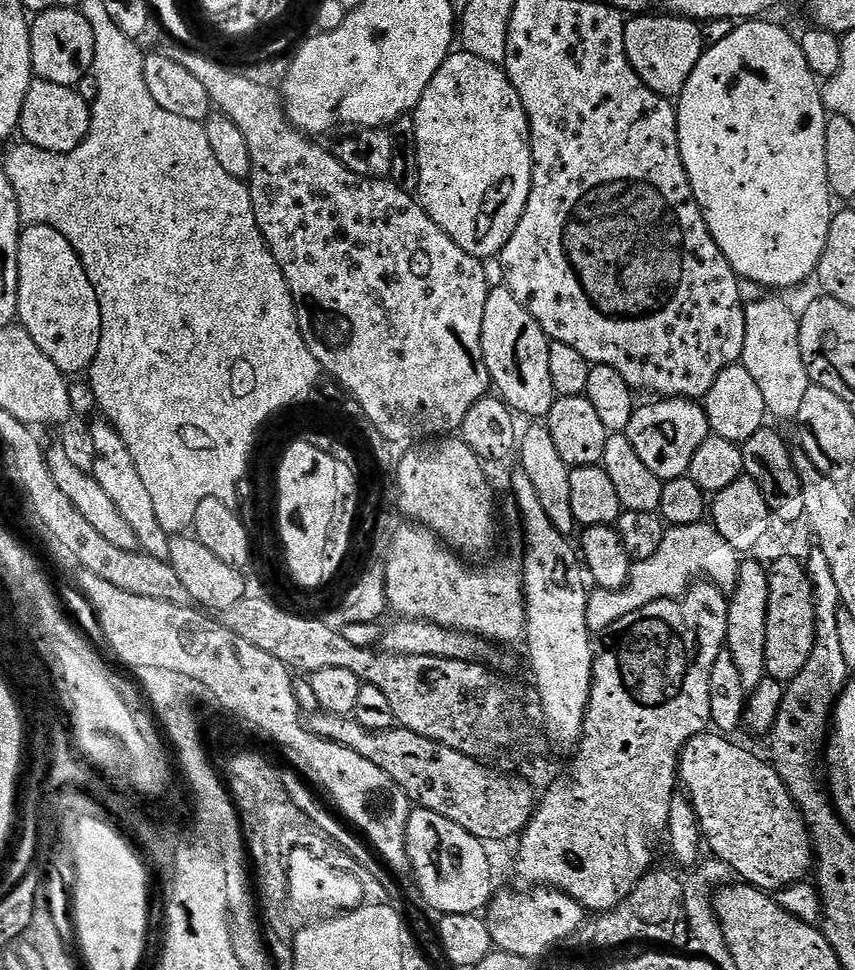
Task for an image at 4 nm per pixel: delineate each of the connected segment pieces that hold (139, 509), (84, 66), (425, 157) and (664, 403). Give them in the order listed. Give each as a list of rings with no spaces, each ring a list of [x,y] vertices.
[[[103,418],[96,419],[89,423],[95,449],[94,466],[90,475],[97,480],[99,486],[102,486],[103,492],[110,497],[117,510],[137,534],[140,542],[139,551],[150,554],[150,558],[162,558],[168,561],[173,537],[166,530],[162,530],[162,522],[158,522],[154,501],[138,475],[138,466],[134,466],[134,458],[130,458],[130,450],[126,450],[126,442],[122,442],[118,430],[112,423]]]
[[[52,8],[37,13],[30,24],[31,62],[33,73],[42,80],[54,82],[55,85],[75,87],[79,81],[91,73],[94,60],[94,32],[81,9]]]
[[[463,50],[453,51],[442,62],[438,74],[434,74],[430,86],[426,86],[418,106],[414,109],[414,115],[411,117],[411,120],[412,128],[416,131],[416,168],[420,171],[419,203],[424,205],[424,210],[429,218],[451,240],[458,242],[458,246],[462,246],[462,250],[466,250],[466,254],[475,256],[481,262],[488,262],[491,256],[492,259],[499,257],[500,252],[506,246],[506,242],[510,242],[510,238],[526,210],[526,202],[530,198],[530,190],[532,189],[533,166],[532,135],[528,129],[528,115],[522,106],[522,98],[518,98],[518,90],[514,90],[514,86],[508,81],[507,72],[504,71],[501,65],[482,62],[482,58],[474,58],[474,54],[469,52]]]
[[[656,398],[653,404],[642,403],[635,409],[627,435],[646,466],[663,482],[677,480],[687,473],[690,458],[710,434],[708,419],[697,401],[683,398]]]

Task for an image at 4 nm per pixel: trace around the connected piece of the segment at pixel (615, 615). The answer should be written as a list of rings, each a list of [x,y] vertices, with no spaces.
[[[710,522],[669,527],[654,558],[633,563],[626,586],[618,590],[596,588],[589,595],[588,628],[593,634],[607,633],[614,622],[626,618],[626,614],[634,614],[634,610],[642,610],[642,606],[650,606],[659,600],[677,599],[701,578],[715,584],[725,594],[730,594],[738,582],[741,559],[741,553],[736,552],[734,546],[730,546],[730,542],[726,542],[726,538],[722,538]]]

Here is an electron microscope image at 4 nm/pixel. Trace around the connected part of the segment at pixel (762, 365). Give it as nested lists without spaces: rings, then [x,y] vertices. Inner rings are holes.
[[[764,296],[747,303],[744,309],[746,336],[740,362],[758,385],[769,415],[793,421],[800,412],[806,393],[812,387],[801,352],[800,321],[782,300]]]

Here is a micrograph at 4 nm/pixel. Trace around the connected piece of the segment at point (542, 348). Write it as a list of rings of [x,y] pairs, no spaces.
[[[506,286],[499,287],[489,291],[486,314],[482,318],[482,354],[495,391],[513,413],[521,417],[547,417],[558,398],[554,382],[550,382],[550,341],[542,326],[524,309],[522,302],[514,298],[511,290]]]

